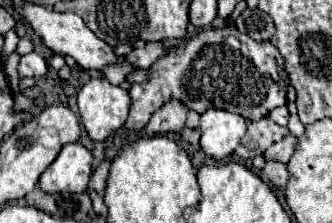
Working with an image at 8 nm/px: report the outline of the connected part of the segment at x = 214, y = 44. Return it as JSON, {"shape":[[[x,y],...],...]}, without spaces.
{"shape":[[[234,26],[226,28],[210,28],[210,30],[200,30],[194,34],[190,40],[184,44],[172,46],[170,52],[162,58],[158,58],[152,68],[150,68],[152,78],[144,84],[132,84],[130,88],[130,116],[124,124],[126,130],[140,130],[148,124],[152,112],[160,108],[164,102],[176,98],[184,102],[188,108],[196,110],[202,114],[206,108],[224,108],[228,112],[242,114],[246,120],[260,120],[268,116],[274,108],[286,104],[286,88],[290,84],[288,74],[284,72],[284,58],[280,56],[280,50],[272,42],[256,42],[250,36],[240,34]]]}

